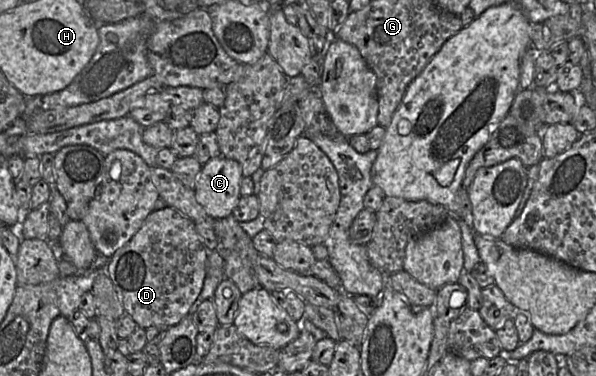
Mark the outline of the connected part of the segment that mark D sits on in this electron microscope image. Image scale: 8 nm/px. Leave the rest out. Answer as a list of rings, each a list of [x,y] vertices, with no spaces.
[[[165,207],[159,210],[153,210],[145,219],[139,230],[133,235],[133,237],[120,249],[118,249],[108,261],[106,268],[106,274],[112,281],[116,292],[122,302],[125,314],[129,315],[137,326],[146,329],[148,327],[156,327],[159,329],[168,329],[169,327],[180,322],[185,316],[187,316],[192,304],[200,294],[204,278],[207,273],[207,256],[208,249],[202,243],[200,237],[196,233],[195,223],[183,215],[180,211],[172,207]]]

